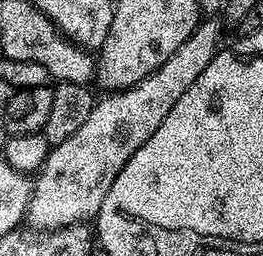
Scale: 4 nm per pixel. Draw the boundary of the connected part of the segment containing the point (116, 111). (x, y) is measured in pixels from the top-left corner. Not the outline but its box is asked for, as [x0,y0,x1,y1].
[25,19,225,230]

